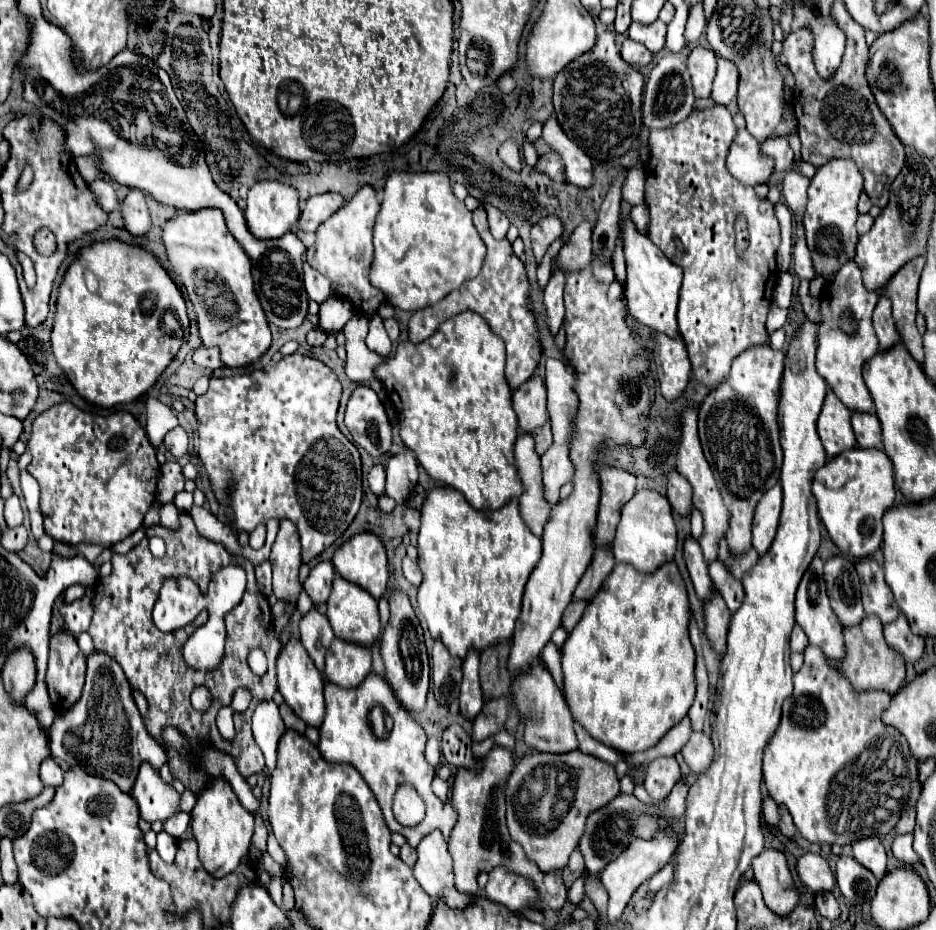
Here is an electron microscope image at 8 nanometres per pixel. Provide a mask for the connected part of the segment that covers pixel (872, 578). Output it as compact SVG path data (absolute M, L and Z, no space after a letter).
M864 558L856 564L856 572L862 582L862 604L864 604L866 614L878 616L882 624L896 620L898 606L884 580L882 566L874 562L872 558Z

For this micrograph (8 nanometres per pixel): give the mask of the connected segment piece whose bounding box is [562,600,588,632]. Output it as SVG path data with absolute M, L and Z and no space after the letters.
M576 600L576 602L572 602L572 604L566 608L564 620L562 620L562 628L564 628L566 632L572 632L572 628L578 624L578 620L582 618L582 614L584 614L584 610L586 610L586 604L588 604L588 602L584 602L584 600Z

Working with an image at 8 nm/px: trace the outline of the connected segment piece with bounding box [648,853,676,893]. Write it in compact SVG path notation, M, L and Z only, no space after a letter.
M676 853L672 857L672 860L659 872L653 875L648 882L648 891L656 893L662 888L668 886L674 879Z

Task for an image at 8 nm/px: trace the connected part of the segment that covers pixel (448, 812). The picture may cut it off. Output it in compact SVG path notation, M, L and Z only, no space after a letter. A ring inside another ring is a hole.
M370 672L366 680L352 690L326 682L324 696L326 696L326 720L320 726L320 742L318 742L320 754L332 764L348 762L360 772L364 782L368 782L368 788L372 790L376 802L380 804L390 832L400 832L402 836L406 836L412 848L416 848L420 840L434 830L440 830L444 840L448 842L452 826L456 824L456 808L452 808L450 798L440 800L432 792L430 784L434 770L424 758L426 734L422 726L410 716L410 712L402 704L398 704L396 696L392 696L392 688L388 688L388 682L380 678L376 672ZM402 782L414 784L414 788L426 802L424 820L412 828L400 826L392 816L392 798Z

